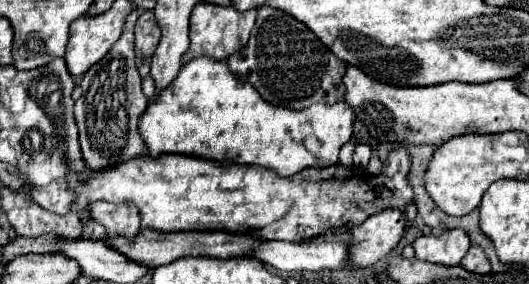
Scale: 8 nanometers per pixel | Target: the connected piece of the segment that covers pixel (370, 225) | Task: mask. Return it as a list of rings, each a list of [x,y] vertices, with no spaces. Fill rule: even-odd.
[[[383,210],[373,214],[361,226],[351,228],[351,266],[367,268],[389,256],[405,232],[405,216],[399,214],[399,210]]]

